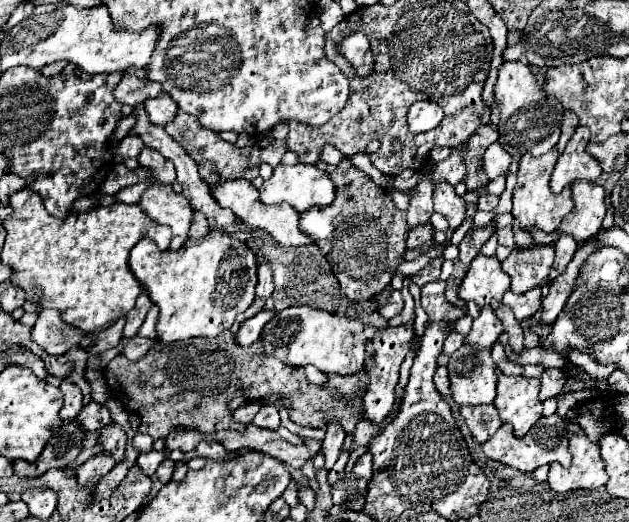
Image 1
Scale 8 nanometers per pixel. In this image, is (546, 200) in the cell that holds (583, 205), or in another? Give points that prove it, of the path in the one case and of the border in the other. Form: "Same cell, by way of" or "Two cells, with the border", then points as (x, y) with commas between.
Two cells, with the border (559, 229), (562, 219), (566, 215), (568, 215), (568, 213), (570, 213), (570, 211), (573, 209), (573, 201), (571, 200), (570, 187)

